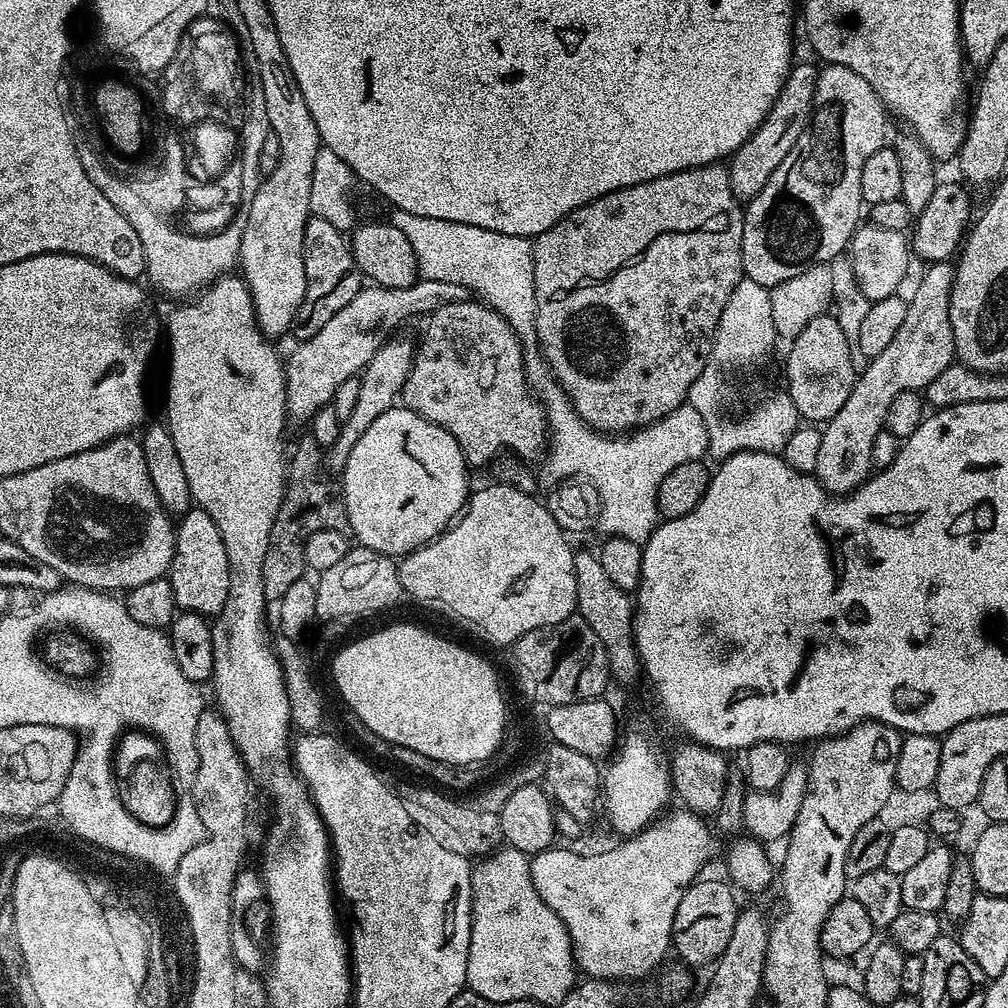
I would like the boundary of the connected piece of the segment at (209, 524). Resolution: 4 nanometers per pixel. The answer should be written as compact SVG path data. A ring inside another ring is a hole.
M199 506L189 507L183 513L184 520L175 525L176 549L170 569L170 579L176 607L180 610L199 612L205 618L212 618L220 611L222 601L226 598L226 561L224 558L224 543L222 534L210 518Z

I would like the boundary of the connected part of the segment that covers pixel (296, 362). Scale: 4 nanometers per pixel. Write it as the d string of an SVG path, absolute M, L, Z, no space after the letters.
M423 278L417 279L415 284L411 284L410 286L406 286L405 288L381 288L379 286L364 286L361 287L361 290L358 294L354 294L354 298L350 298L350 302L346 302L346 306L342 306L342 310L338 310L338 314L334 314L334 318L330 318L330 322L326 322L326 326L322 326L322 334L314 334L310 337L309 340L301 340L299 343L297 343L295 346L296 349L293 350L292 353L289 354L289 356L286 356L286 363L284 366L284 381L286 382L286 402L288 403L288 415L291 417L293 421L295 420L304 420L304 422L311 421L312 416L315 412L318 411L319 408L323 408L326 406L326 396L331 396L331 394L326 394L326 390L338 390L338 386L342 386L342 382L346 382L346 378L350 378L351 376L359 376L361 372L364 371L364 367L370 362L370 358L374 358L374 354L380 349L381 344L384 343L385 340L389 339L393 335L392 330L400 323L403 322L403 320L408 320L411 318L411 316L421 316L421 318L427 317L429 314L438 311L442 306L448 306L450 304L453 304L454 302L466 302L470 300L470 293L466 290L466 286L458 286L458 282L438 282L437 280L426 280Z

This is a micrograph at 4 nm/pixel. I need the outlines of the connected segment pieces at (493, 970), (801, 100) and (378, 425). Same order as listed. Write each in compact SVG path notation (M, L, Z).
M507 846L485 855L472 869L472 933L467 987L502 1006L511 1000L535 1000L540 1006L559 1006L569 990L577 987L576 976L578 969L572 957L568 931L558 914L554 914L554 910L542 902L538 890L534 890L529 857L517 848Z
M797 63L792 71L785 75L782 90L768 106L768 112L760 121L758 130L738 151L731 153L727 170L730 190L737 200L747 202L756 197L762 186L766 186L770 174L774 174L774 170L782 166L782 158L786 158L786 154L796 148L798 138L804 135L812 119L817 75L817 65Z
M397 406L386 410L386 414L376 419L370 430L358 438L354 450L350 450L350 458L346 458L342 473L342 503L354 540L356 535L355 543L361 548L369 548L393 558L403 558L415 548L429 544L447 532L453 521L463 513L470 495L468 472L470 473L470 465L454 434L442 430L442 426L422 418L406 407Z

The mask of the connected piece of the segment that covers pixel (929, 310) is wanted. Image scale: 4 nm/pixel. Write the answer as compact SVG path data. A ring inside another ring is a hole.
M932 262L927 265L924 277L916 284L912 296L908 300L906 318L902 321L902 326L898 326L898 334L894 334L890 346L882 350L882 354L874 357L874 362L869 363L864 371L857 375L852 387L852 404L860 404L864 408L864 420L860 420L860 428L881 428L885 427L884 419L890 410L890 402L898 398L898 394L903 392L920 392L927 390L930 382L942 374L956 360L956 347L954 346L954 330L948 321L950 312L950 293L952 293L952 283L956 277L955 267L948 262Z

